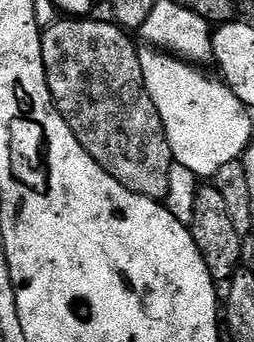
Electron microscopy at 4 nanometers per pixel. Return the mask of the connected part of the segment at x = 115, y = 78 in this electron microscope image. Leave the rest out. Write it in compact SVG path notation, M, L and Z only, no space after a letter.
M63 16L43 30L43 63L49 92L55 101L57 112L69 124L73 136L129 192L137 192L146 198L163 200L169 189L169 170L175 164L161 116L149 98L142 78L140 47L130 33L114 21L94 22L91 16Z

